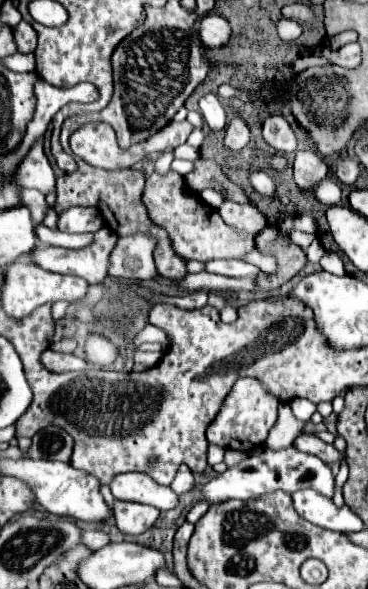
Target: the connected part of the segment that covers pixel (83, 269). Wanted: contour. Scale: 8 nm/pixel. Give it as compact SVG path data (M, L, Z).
M108 227L100 229L94 243L84 249L64 249L64 247L36 247L26 259L36 263L46 271L72 273L84 277L92 285L102 283L108 277L110 254L116 245L118 235Z

